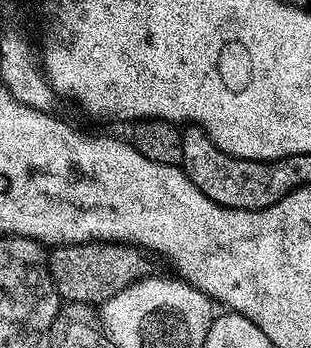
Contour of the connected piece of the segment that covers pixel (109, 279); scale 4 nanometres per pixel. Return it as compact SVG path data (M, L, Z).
M72 243L48 252L47 272L52 290L57 290L62 300L100 305L138 279L146 278L150 274L149 259L146 252L128 243Z

